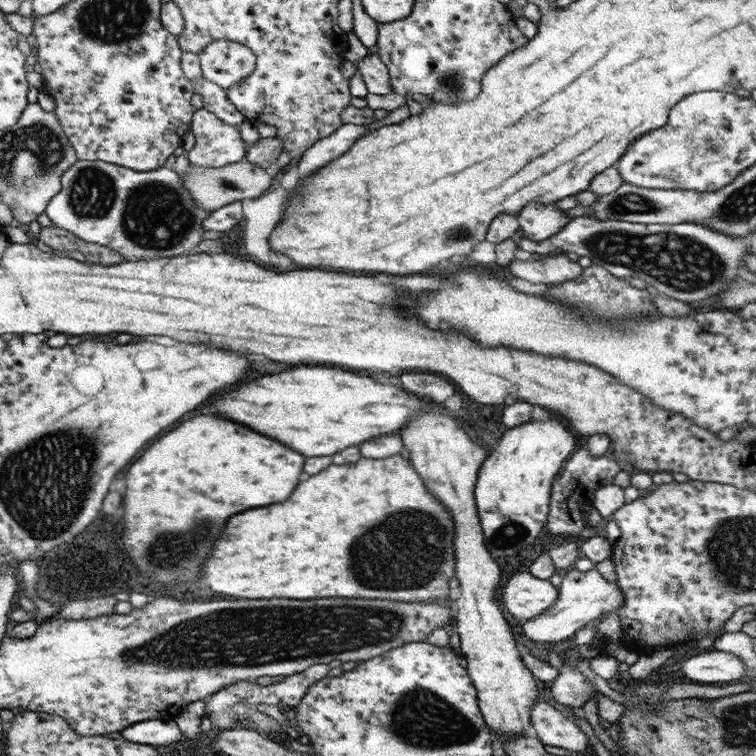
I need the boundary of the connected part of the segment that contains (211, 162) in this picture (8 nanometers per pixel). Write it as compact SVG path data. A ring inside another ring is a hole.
M198 109L193 114L193 124L190 131L196 137L196 144L191 151L185 152L190 163L202 167L222 167L226 164L238 162L248 156L247 145L242 140L239 127L232 126L218 118L212 111Z

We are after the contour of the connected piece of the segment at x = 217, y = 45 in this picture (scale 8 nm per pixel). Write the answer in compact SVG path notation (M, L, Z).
M212 41L197 55L204 78L226 90L250 76L256 66L252 50L234 41Z

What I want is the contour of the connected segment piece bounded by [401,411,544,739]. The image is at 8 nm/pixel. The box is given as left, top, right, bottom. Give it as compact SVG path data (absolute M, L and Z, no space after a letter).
M420 411L412 416L410 421L402 427L401 439L403 446L410 452L410 462L414 465L416 473L422 477L424 486L430 493L446 505L454 519L454 551L455 551L455 577L460 581L460 587L455 593L454 603L457 612L454 614L454 626L460 637L461 656L467 660L467 670L472 685L477 691L477 703L484 717L485 723L490 727L495 737L514 737L531 731L530 711L535 699L541 697L544 687L534 677L532 672L524 664L510 626L502 616L496 592L500 588L500 568L488 550L484 542L484 530L479 524L478 508L474 489L478 476L478 469L486 460L488 452L474 444L468 434L462 429L456 418L448 413L440 411Z

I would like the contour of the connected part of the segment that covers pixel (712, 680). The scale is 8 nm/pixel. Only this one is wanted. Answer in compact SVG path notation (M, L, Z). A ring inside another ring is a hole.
M706 650L682 662L682 672L696 684L713 685L719 682L745 679L746 663L734 655L719 650Z

